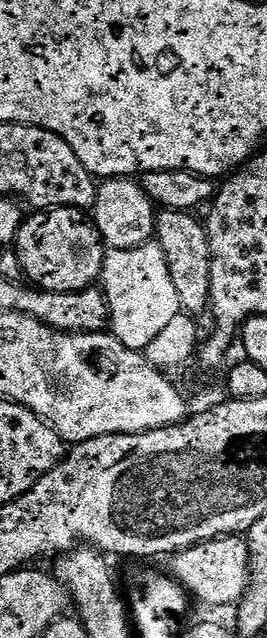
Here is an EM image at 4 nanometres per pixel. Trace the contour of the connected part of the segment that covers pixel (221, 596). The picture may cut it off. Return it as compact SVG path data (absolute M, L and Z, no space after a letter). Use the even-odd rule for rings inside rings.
M237 535L218 537L216 541L204 541L172 558L172 576L180 582L186 593L198 597L205 605L236 606L249 587L249 558L251 548Z

